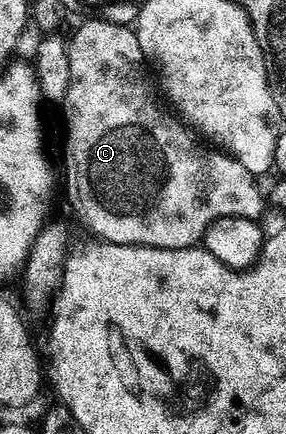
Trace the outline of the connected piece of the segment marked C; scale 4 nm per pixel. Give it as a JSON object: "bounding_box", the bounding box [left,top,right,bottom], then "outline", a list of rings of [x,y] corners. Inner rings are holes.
{"bounding_box":[61,16,265,250],"outline":[[[94,16],[88,20],[88,22],[83,22],[79,27],[75,30],[75,35],[72,36],[71,40],[66,43],[66,50],[69,62],[69,80],[68,80],[68,88],[66,92],[64,92],[64,96],[61,101],[61,108],[63,108],[63,118],[67,121],[67,202],[69,205],[75,209],[75,214],[80,218],[81,221],[84,222],[85,225],[88,226],[89,229],[92,230],[96,235],[94,236],[96,239],[112,242],[113,244],[129,244],[130,246],[152,246],[153,248],[169,248],[170,250],[180,250],[181,248],[185,248],[186,246],[196,245],[202,239],[204,231],[207,230],[207,226],[213,222],[216,222],[219,218],[253,218],[256,220],[262,219],[263,214],[263,202],[265,206],[265,194],[259,191],[259,186],[257,183],[256,175],[250,174],[246,168],[234,158],[234,156],[218,149],[212,148],[210,145],[204,144],[164,103],[161,101],[160,95],[157,93],[156,87],[153,85],[151,87],[151,82],[147,79],[147,70],[148,67],[145,65],[145,59],[143,57],[143,53],[141,52],[141,48],[139,47],[139,41],[137,40],[137,36],[135,35],[134,29],[130,25],[122,26],[121,24],[113,24],[109,23],[109,21],[101,18],[100,16]]]}

